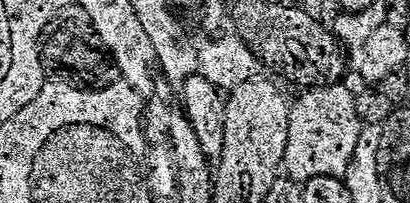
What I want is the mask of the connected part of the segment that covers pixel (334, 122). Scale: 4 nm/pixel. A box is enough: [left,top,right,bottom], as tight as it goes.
[287,84,365,178]

